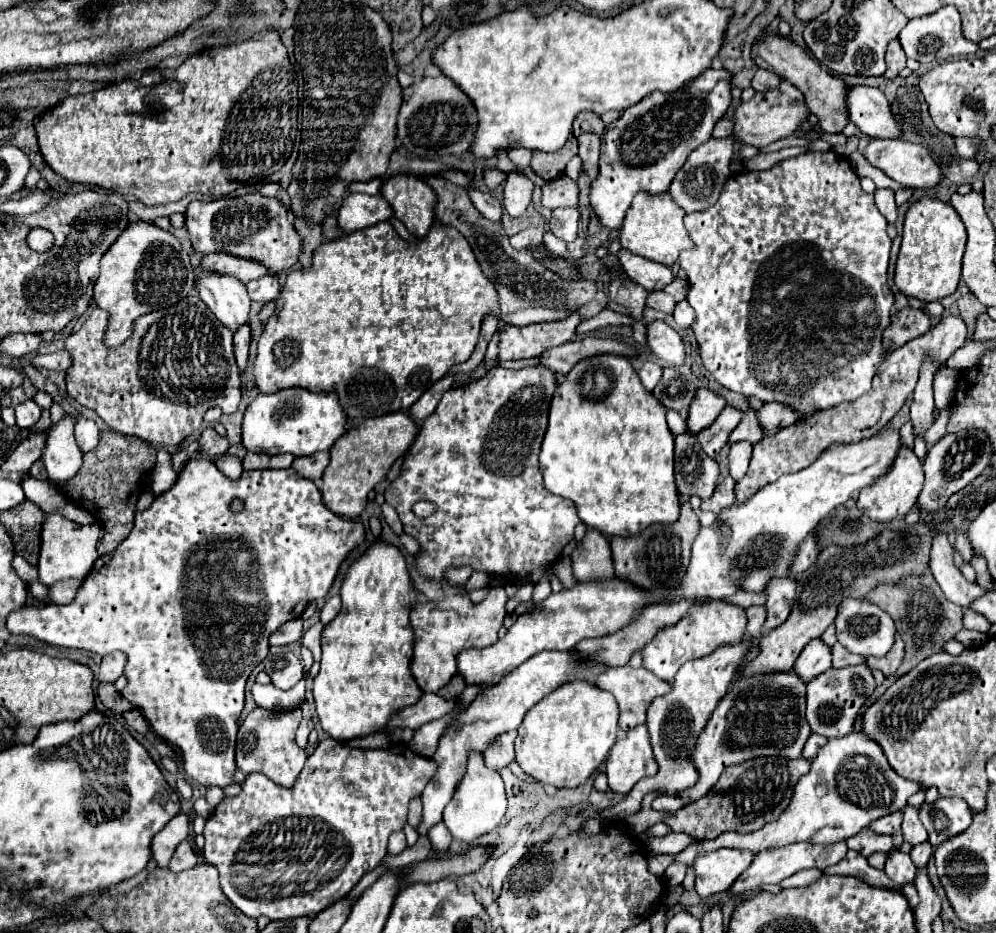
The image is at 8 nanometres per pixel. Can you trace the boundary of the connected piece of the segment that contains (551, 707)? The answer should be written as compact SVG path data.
M566 683L544 697L518 727L516 761L544 785L578 787L608 757L618 733L618 703L612 693L592 683Z

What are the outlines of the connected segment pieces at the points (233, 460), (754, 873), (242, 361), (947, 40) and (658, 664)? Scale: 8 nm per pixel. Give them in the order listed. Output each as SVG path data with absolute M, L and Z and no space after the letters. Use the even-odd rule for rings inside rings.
M220 455L214 459L216 467L230 479L238 479L242 475L242 461L234 455Z
M840 841L840 843L832 843L832 845L816 845L816 843L788 843L788 845L782 845L782 847L772 847L772 849L766 849L766 851L760 851L752 865L748 867L748 871L744 871L744 875L740 875L740 879L736 879L736 883L732 885L732 893L734 895L744 895L752 889L758 889L758 885L762 883L780 883L782 879L794 875L796 871L800 869L808 869L808 867L818 867L818 869L824 869L824 867L830 867L830 865L836 865L838 861L842 861L846 857L846 843Z
M240 327L240 331L234 333L234 355L240 373L244 373L248 363L248 349L250 349L250 327Z
M952 5L942 7L940 11L924 15L924 17L910 19L906 23L906 27L900 31L898 41L902 43L902 49L904 49L906 57L912 57L912 59L916 59L920 63L932 63L932 61L938 63L938 61L952 59L956 55L972 55L972 53L976 53L980 49L978 43L972 43L962 35L960 13Z
M712 599L712 601L696 601L690 605L688 613L670 627L660 629L654 639L648 643L648 647L644 645L642 649L642 657L644 657L644 667L648 671L652 671L654 675L668 679L672 683L674 675L678 673L678 669L690 661L690 659L700 659L704 655L710 655L710 651L714 651L718 645L724 643L738 643L740 639L744 639L746 635L746 613L744 609L720 601L720 599Z

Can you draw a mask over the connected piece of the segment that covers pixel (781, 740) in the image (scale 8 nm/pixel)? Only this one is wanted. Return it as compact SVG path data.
M792 671L788 675L758 675L756 679L736 675L732 687L710 715L704 731L698 735L694 749L688 753L688 761L698 771L698 781L676 797L686 803L702 799L716 785L722 769L734 763L754 757L800 759L804 743L812 733L804 715L804 691L804 681L796 679Z

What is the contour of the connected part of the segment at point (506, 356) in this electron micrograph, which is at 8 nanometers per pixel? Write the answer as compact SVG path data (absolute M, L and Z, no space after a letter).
M576 311L562 321L532 323L526 327L502 325L498 357L500 361L538 357L542 351L550 347L568 343L574 337L574 329L580 321L582 321L582 315Z

